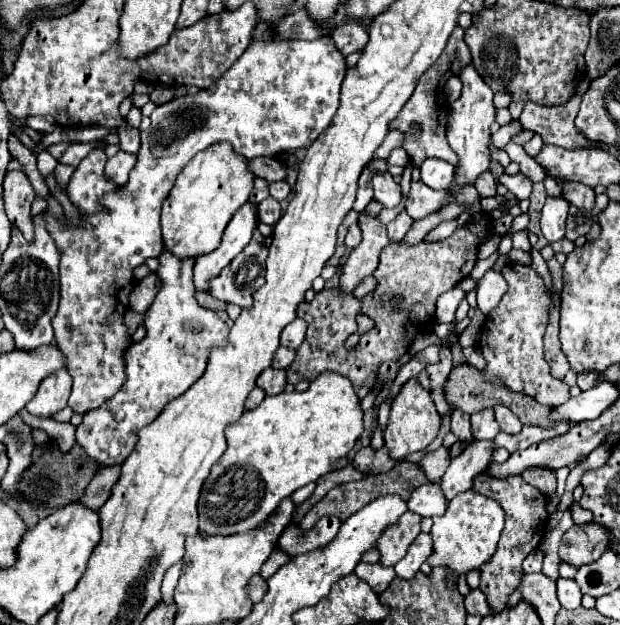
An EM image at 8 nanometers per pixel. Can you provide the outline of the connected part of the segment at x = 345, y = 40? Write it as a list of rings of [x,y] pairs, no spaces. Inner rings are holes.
[[[350,21],[348,25],[340,25],[334,29],[332,39],[336,41],[336,47],[344,53],[350,55],[354,51],[362,51],[364,45],[368,43],[368,29],[362,23]]]

